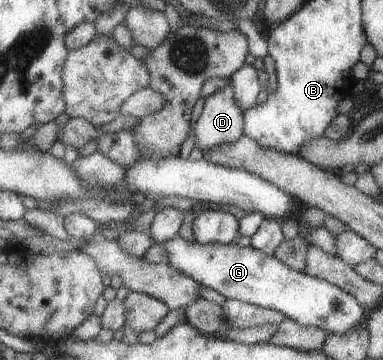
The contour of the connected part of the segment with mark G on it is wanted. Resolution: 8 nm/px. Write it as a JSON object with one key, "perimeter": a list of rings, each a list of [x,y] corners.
{"perimeter":[[[180,236],[162,243],[169,253],[168,263],[181,271],[184,275],[191,277],[194,281],[220,293],[226,299],[237,299],[244,303],[249,303],[261,308],[271,309],[280,312],[287,318],[294,319],[295,322],[310,327],[319,327],[328,334],[344,335],[362,326],[365,308],[355,298],[342,288],[305,274],[304,271],[296,271],[288,267],[286,263],[279,262],[274,255],[266,255],[263,251],[258,251],[253,247],[240,247],[236,243],[231,244],[198,244],[187,242]]]}

